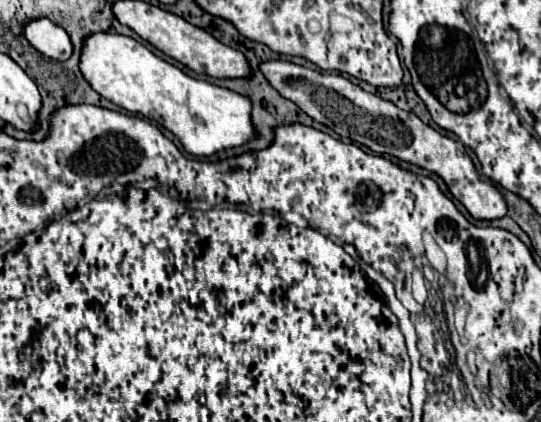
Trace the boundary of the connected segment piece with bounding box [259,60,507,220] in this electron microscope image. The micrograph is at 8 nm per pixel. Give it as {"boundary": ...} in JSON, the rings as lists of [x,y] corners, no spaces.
{"boundary":[[[285,60],[261,62],[259,72],[283,98],[297,104],[307,116],[329,126],[339,136],[351,138],[353,142],[363,144],[377,154],[391,154],[439,174],[447,182],[451,194],[469,210],[473,218],[493,220],[507,214],[507,204],[501,192],[493,184],[487,184],[479,178],[465,146],[459,140],[435,132],[415,114],[405,112],[395,104],[381,100],[379,96],[361,90],[357,84],[341,74],[325,74]]]}

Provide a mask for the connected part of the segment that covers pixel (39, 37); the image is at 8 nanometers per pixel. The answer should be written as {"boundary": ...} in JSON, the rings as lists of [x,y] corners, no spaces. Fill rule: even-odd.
{"boundary":[[[33,18],[23,24],[25,40],[51,60],[67,60],[71,56],[71,42],[61,26],[51,24],[47,18]]]}

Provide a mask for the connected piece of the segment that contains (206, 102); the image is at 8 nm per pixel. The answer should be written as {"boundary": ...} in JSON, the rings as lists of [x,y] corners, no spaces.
{"boundary":[[[107,32],[89,34],[83,40],[79,70],[97,94],[101,94],[103,98],[111,100],[113,104],[117,104],[117,106],[121,106],[129,112],[141,114],[147,120],[153,120],[153,122],[165,126],[169,132],[173,132],[183,142],[183,146],[189,154],[211,156],[217,150],[241,146],[253,136],[251,102],[245,96],[241,96],[237,92],[231,92],[227,88],[209,84],[205,80],[195,80],[195,78],[187,76],[177,66],[173,66],[167,60],[155,56],[147,46],[143,46],[141,42],[137,42],[133,38],[127,38],[127,36],[121,36],[121,34],[107,34]]]}

